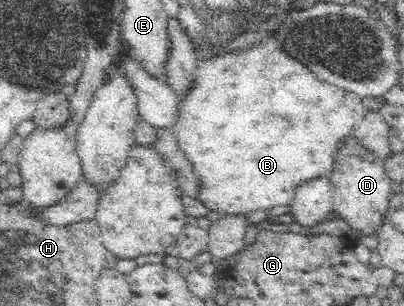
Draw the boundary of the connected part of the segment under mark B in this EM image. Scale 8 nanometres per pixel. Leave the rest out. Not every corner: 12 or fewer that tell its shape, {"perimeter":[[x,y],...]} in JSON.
{"perimeter":[[279,40],[202,60],[172,128],[221,216],[328,178],[362,97]]}

